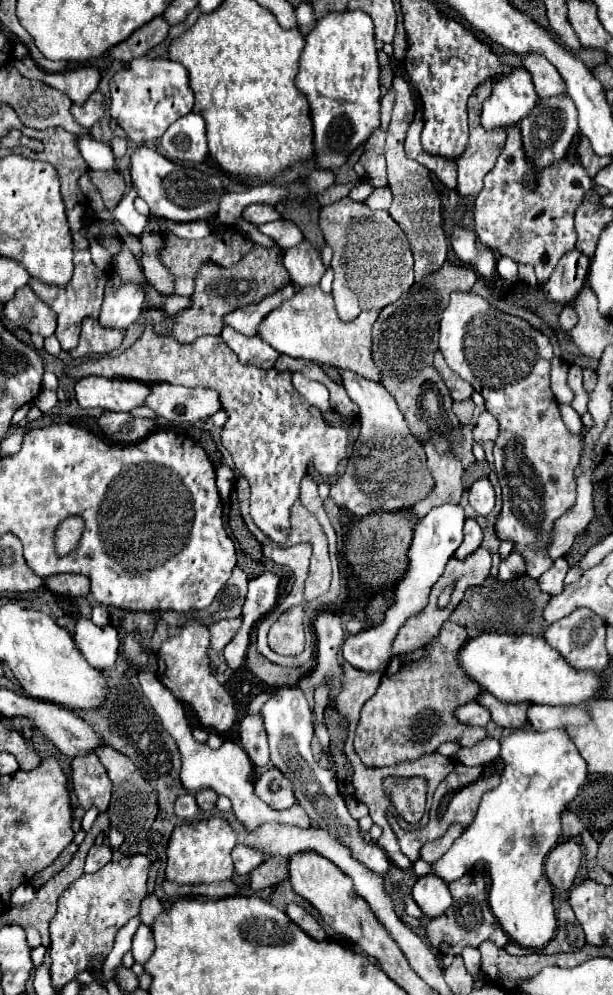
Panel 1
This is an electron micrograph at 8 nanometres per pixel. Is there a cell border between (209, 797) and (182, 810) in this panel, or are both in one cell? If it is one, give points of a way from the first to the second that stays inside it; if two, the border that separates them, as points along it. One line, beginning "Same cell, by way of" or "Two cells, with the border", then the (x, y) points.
Two cells, with the border (194, 794), (195, 798), (197, 799), (197, 802), (199, 803), (199, 806), (201, 807), (201, 810), (203, 810), (205, 815)

